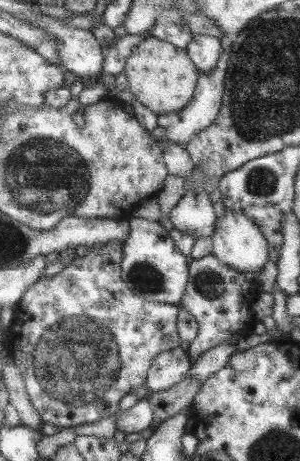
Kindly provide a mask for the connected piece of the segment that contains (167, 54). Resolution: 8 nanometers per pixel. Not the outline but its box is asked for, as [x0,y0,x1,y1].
[124,35,201,117]

